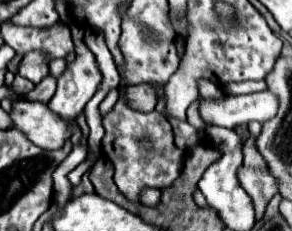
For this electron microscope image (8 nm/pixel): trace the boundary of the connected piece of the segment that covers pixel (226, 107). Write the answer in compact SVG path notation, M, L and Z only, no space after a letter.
M264 90L246 96L226 94L222 98L200 98L198 114L206 126L236 128L250 120L270 120L276 114L276 98Z

